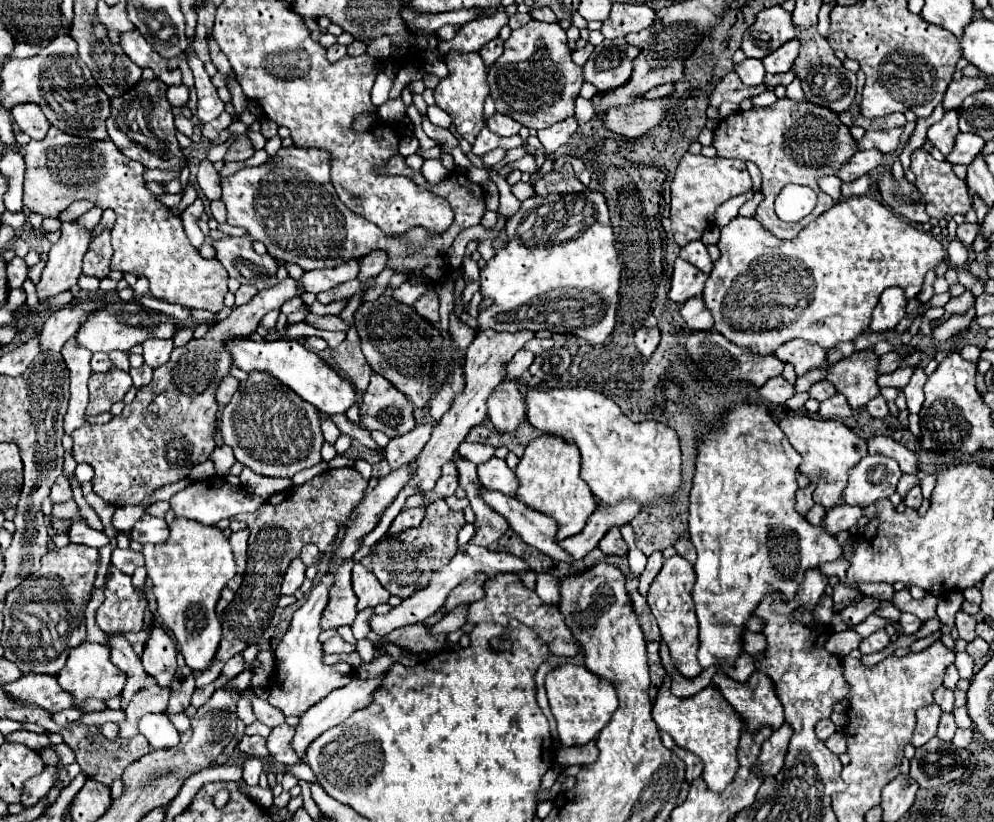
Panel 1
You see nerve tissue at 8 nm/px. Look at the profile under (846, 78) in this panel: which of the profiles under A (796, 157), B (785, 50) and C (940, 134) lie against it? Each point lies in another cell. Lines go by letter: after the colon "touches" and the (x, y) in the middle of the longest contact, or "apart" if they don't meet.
A: touches (822, 105)
B: touches (798, 53)
C: apart

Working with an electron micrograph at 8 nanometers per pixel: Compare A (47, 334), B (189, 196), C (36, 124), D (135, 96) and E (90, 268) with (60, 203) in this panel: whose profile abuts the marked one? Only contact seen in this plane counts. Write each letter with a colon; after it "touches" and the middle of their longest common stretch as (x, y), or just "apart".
A: apart
B: touches (174, 212)
C: touches (42, 137)
D: touches (125, 154)
E: touches (112, 250)

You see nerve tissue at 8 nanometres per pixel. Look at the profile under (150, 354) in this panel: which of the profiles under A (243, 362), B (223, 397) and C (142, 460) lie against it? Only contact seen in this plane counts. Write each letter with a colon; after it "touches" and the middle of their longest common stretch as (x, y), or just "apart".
A: apart
B: apart
C: touches (166, 361)

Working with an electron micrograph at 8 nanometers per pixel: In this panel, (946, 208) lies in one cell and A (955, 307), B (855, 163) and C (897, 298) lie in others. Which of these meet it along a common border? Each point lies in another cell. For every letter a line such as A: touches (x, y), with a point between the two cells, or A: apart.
A: apart
B: apart
C: apart

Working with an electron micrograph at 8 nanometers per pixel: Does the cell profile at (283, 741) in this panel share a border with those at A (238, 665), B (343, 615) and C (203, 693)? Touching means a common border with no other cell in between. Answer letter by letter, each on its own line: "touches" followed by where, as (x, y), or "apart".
A: apart
B: apart
C: apart

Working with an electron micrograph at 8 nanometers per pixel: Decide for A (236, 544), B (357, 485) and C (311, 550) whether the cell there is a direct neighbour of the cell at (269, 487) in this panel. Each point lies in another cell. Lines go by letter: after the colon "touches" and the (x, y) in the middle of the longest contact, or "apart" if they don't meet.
A: apart
B: touches (280, 492)
C: apart

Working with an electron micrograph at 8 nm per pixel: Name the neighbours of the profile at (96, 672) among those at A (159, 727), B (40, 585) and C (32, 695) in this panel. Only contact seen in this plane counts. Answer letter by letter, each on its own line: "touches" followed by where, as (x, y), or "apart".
A: apart
B: touches (68, 655)
C: touches (64, 689)

